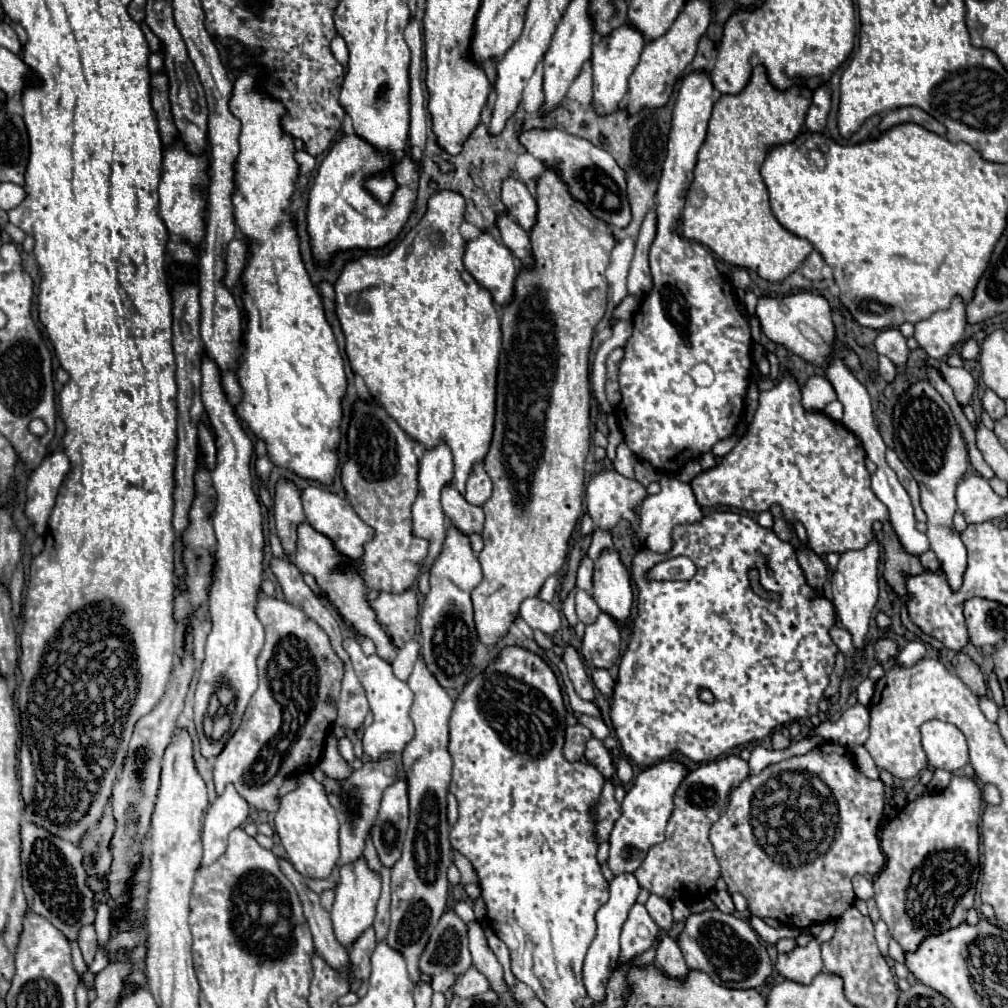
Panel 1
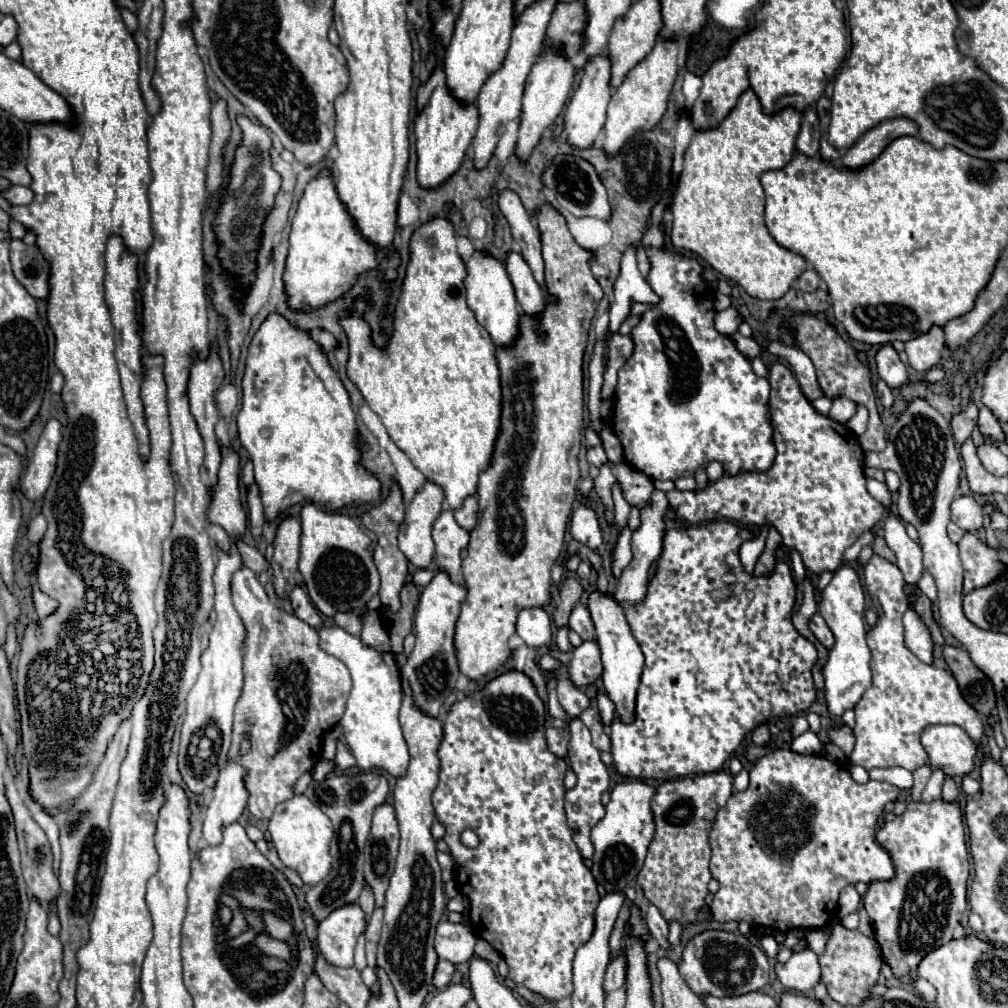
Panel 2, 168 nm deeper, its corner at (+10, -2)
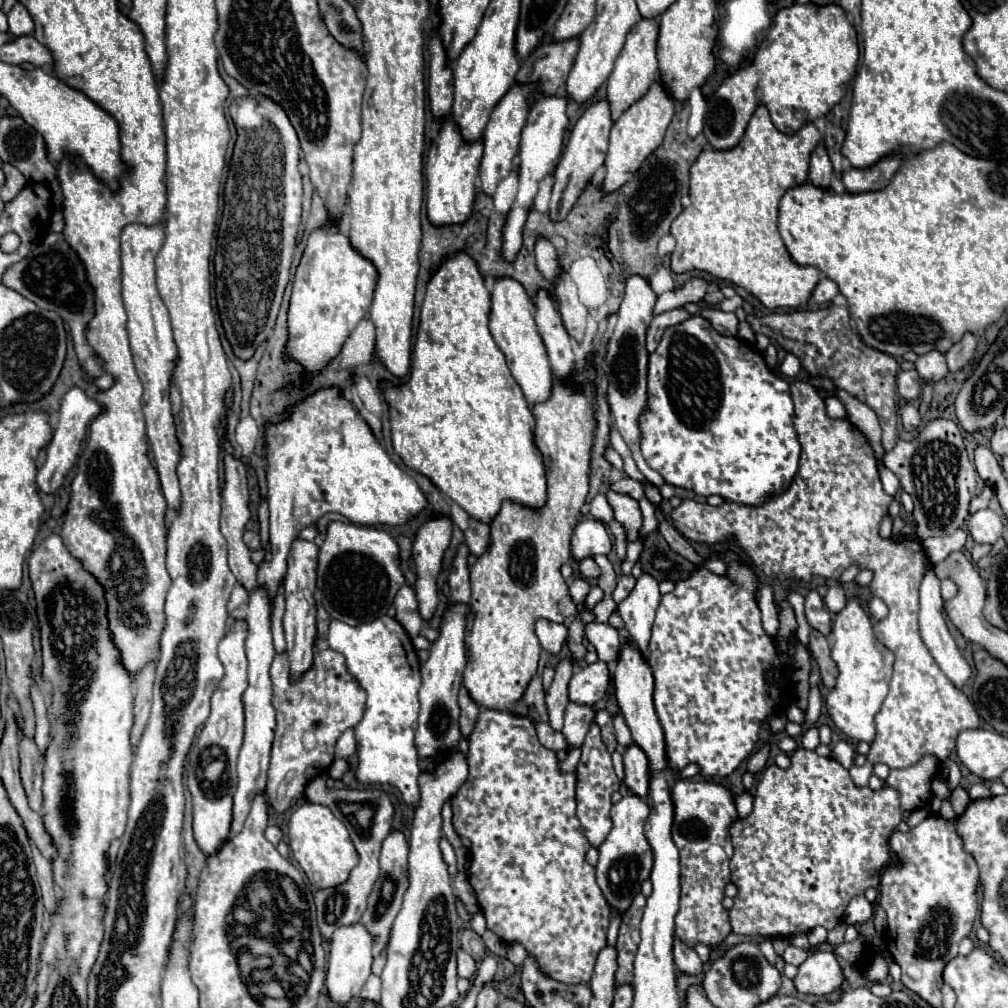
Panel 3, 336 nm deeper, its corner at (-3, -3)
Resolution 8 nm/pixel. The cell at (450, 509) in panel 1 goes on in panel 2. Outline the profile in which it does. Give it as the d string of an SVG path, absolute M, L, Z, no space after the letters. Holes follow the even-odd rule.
M442 510L432 526L432 536L436 542L436 558L438 566L444 568L454 582L460 582L460 552L468 546L470 534L456 520L452 510Z

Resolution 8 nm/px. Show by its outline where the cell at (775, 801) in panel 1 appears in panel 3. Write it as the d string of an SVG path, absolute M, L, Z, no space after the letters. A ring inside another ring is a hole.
M797 749L791 755L791 767L779 769L771 765L765 769L755 797L753 811L747 819L731 825L731 839L735 853L731 857L731 881L739 893L729 911L733 933L747 937L791 937L809 933L821 925L827 931L843 921L847 903L863 895L869 887L879 887L881 873L891 861L889 837L903 821L899 809L899 795L891 787L873 791L857 787L849 771L831 757L819 757L815 751Z

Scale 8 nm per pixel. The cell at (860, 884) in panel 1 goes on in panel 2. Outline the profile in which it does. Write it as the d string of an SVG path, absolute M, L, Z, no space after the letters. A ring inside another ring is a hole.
M848 884L842 892L840 892L840 902L838 902L838 916L844 918L850 912L856 912L860 906L860 894L856 892L856 888L852 884Z

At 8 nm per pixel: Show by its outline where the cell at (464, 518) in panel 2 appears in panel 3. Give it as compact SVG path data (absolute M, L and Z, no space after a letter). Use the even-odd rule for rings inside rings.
M469 519L469 529L465 531L465 543L471 555L475 557L483 555L489 545L489 525L477 519Z

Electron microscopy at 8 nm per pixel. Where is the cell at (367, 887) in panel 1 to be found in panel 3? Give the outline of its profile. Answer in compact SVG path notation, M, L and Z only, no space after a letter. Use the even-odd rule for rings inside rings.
M361 923L349 925L349 927L339 927L333 933L331 953L327 959L327 981L325 981L329 997L333 1003L347 1005L363 989L367 977L371 975L371 961L373 961L371 945L373 945L371 935L367 933L367 929Z

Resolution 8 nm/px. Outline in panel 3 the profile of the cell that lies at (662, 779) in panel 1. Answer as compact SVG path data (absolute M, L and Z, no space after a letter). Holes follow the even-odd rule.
M627 795L619 803L611 807L611 819L613 829L607 835L607 839L599 845L599 863L597 863L597 885L601 887L603 897L607 899L611 909L617 909L619 913L625 913L633 897L641 893L641 883L649 879L651 865L653 865L653 851L643 835L645 819L649 817L649 805L639 799L637 795Z

